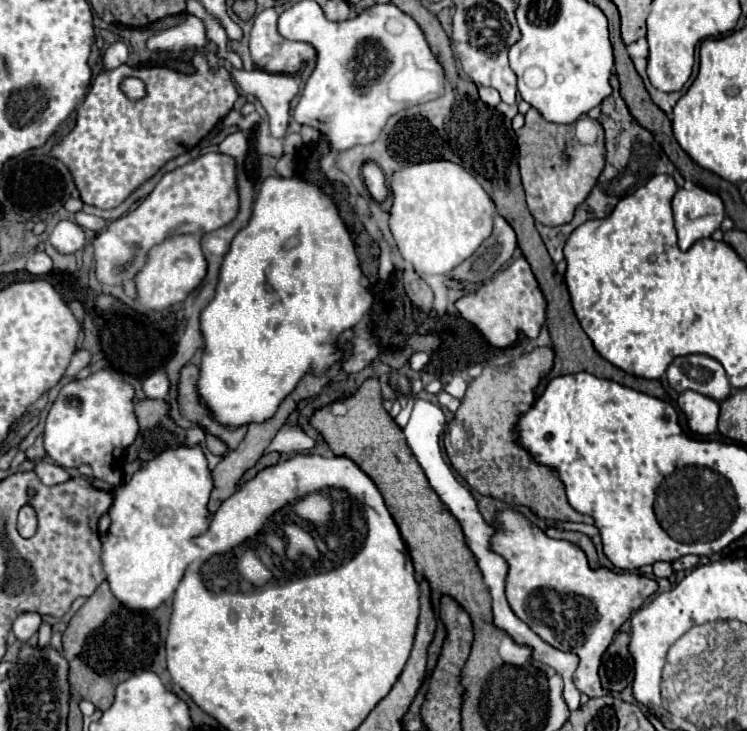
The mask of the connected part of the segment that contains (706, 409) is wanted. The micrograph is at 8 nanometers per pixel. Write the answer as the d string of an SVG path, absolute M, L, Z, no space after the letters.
M686 390L678 396L678 406L688 416L688 426L698 434L712 434L718 426L720 404L700 392Z

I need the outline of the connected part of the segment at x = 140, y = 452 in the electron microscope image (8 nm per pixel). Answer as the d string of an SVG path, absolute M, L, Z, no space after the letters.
M146 398L136 402L134 412L140 424L140 434L126 452L128 460L140 458L142 462L148 462L166 448L186 444L186 430L172 420L168 402Z

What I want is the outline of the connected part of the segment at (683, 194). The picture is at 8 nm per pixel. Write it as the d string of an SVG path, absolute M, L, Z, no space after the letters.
M694 186L692 190L678 188L672 198L672 210L678 230L678 246L688 250L696 240L710 236L724 218L720 196Z

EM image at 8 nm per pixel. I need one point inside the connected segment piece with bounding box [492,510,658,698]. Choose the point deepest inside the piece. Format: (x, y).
(536, 561)

